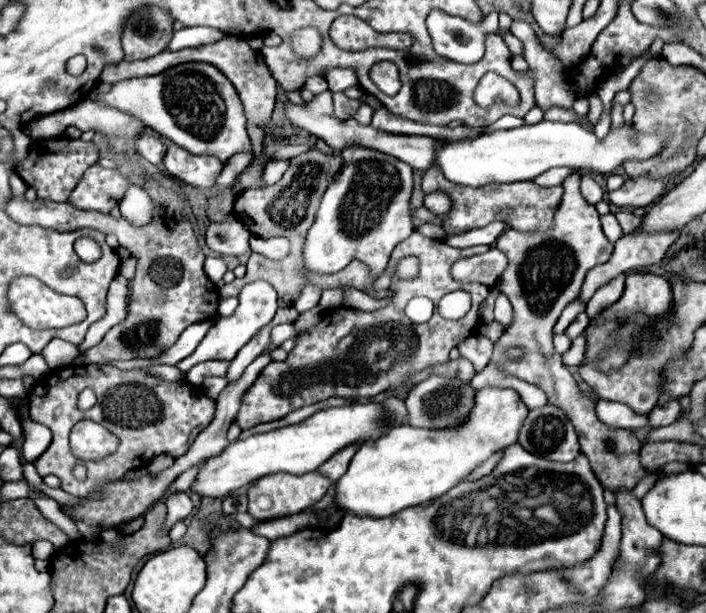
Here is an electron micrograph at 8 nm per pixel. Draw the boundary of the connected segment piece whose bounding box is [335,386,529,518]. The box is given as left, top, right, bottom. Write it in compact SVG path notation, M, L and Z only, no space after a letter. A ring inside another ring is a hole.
M489 386L475 392L475 404L461 426L423 430L403 424L391 428L379 440L359 446L349 470L337 482L335 504L339 504L343 512L381 518L435 500L467 480L469 474L489 456L515 444L527 412L527 406L515 390Z

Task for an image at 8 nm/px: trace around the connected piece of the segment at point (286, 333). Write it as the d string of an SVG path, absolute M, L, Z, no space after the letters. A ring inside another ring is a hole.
M279 324L279 326L275 326L273 332L271 332L271 342L273 342L271 350L281 346L289 338L295 338L295 336L297 336L297 330L295 330L293 324Z

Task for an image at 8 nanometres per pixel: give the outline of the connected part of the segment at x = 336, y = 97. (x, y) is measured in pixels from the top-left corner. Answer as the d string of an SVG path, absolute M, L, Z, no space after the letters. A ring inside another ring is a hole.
M343 92L333 94L333 108L335 108L335 116L339 120L349 120L349 114L355 114L355 110L361 106L361 100L351 100L347 98Z

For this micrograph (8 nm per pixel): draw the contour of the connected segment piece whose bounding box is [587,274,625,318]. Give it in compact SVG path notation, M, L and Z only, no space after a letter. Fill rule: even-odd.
M625 274L623 276L617 276L607 286L603 286L601 290L597 290L595 296L587 304L587 316L589 318L595 318L605 308L609 308L609 304L617 302L621 298L621 294L623 294L623 288L625 288Z

